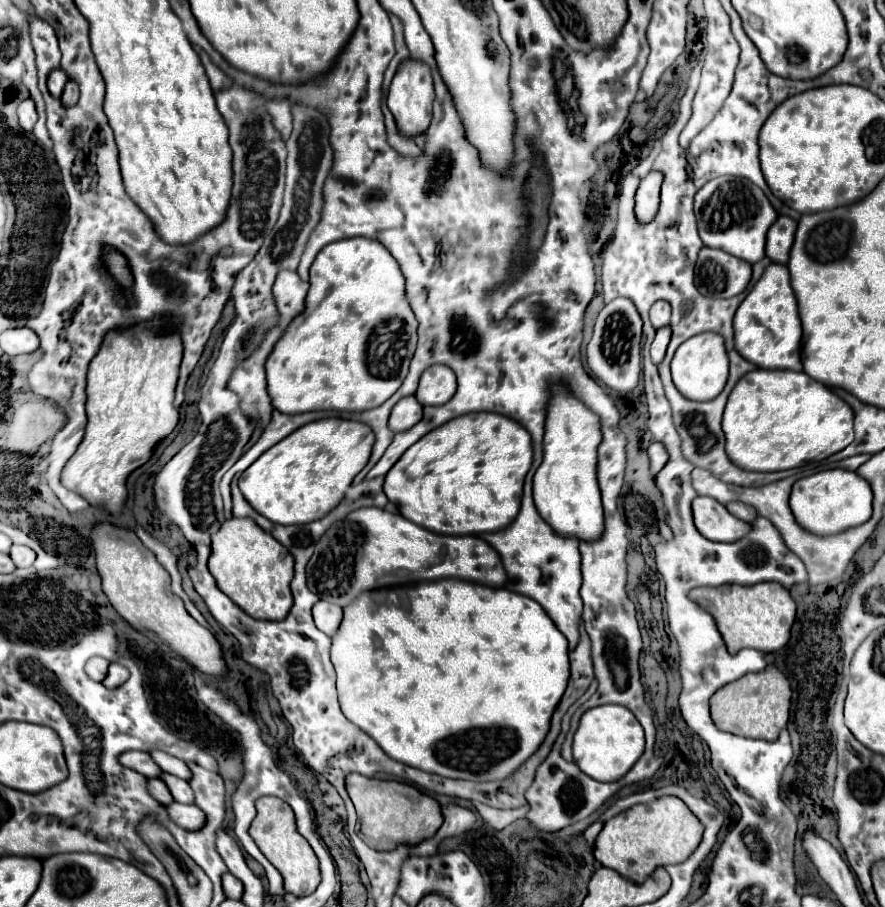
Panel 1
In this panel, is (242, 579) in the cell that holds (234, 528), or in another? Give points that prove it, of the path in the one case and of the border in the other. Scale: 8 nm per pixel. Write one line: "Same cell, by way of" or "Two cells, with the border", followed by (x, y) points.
Same cell, by way of (240, 551)

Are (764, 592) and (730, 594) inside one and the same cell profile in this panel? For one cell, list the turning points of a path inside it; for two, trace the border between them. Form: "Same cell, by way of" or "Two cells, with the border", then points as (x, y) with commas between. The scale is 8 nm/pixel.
Same cell, by way of (747, 599)

